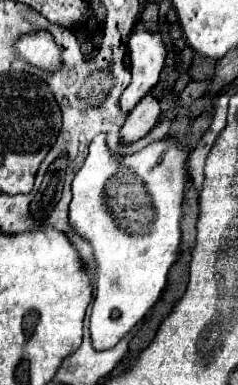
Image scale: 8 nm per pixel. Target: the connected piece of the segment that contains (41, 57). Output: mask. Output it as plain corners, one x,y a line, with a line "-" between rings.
35,32
35,34
25,34
19,38
17,54
25,58
29,64
41,66
45,70
55,70
61,64
57,44
53,42
49,32

